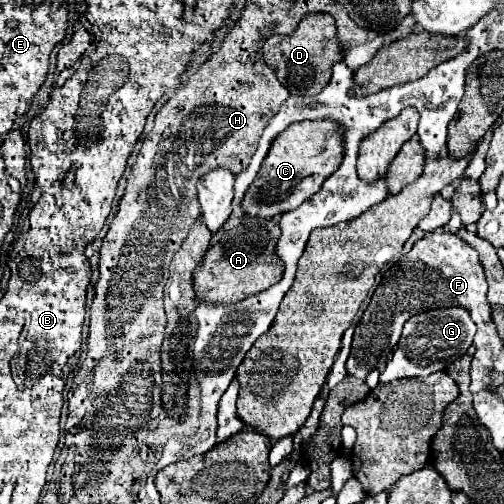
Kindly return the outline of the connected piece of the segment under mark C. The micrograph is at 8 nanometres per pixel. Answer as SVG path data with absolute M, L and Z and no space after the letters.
M317 120L317 122L299 122L283 130L269 148L261 170L255 182L245 192L241 208L247 216L259 220L277 218L293 208L297 208L309 194L315 194L321 188L321 182L337 170L341 164L341 130L333 126L333 122Z

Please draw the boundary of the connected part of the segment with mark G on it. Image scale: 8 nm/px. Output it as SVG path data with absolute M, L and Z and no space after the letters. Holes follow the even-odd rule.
M437 308L411 316L403 326L397 350L387 360L385 370L381 372L381 382L393 382L399 378L425 378L433 372L447 370L451 362L455 362L457 358L461 358L461 354L467 352L473 342L475 330L477 328L465 308ZM425 332L431 334L425 336Z

